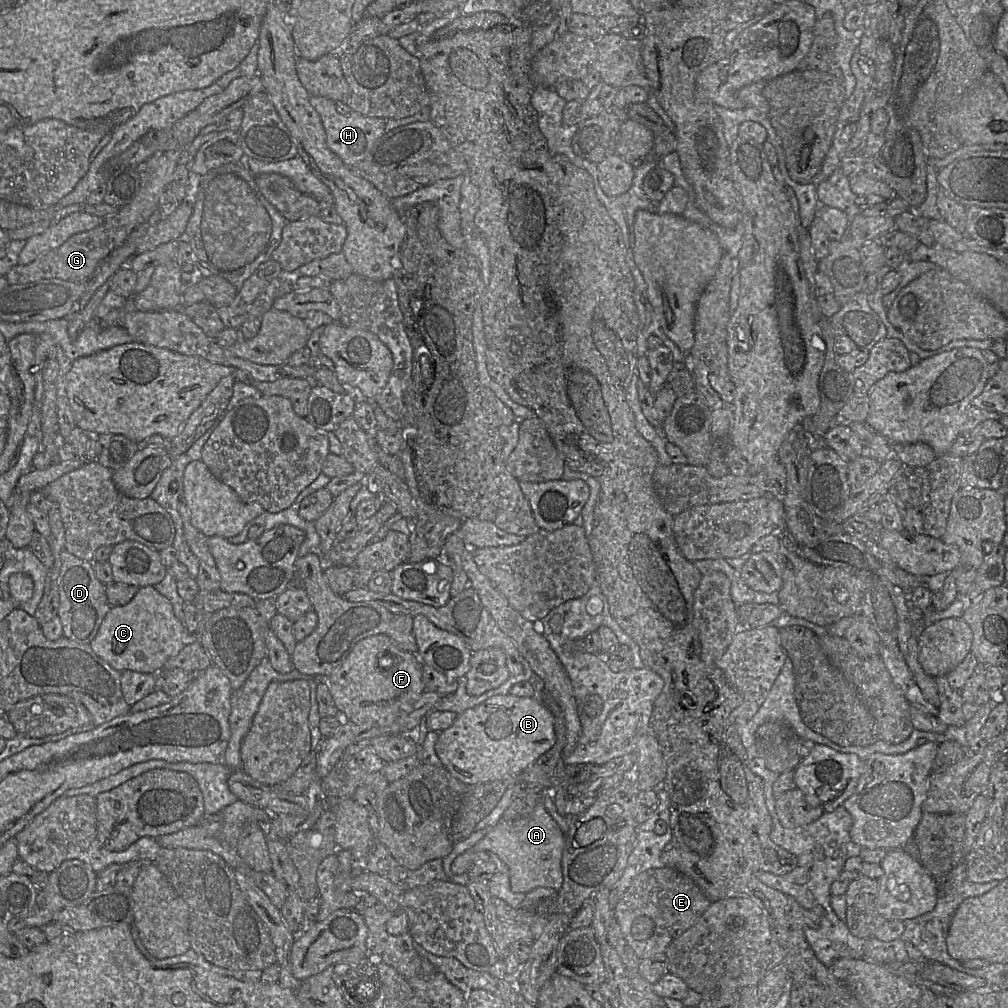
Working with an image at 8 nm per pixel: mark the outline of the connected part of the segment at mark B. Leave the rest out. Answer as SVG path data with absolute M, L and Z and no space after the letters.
M506 694L458 715L452 726L439 733L435 748L450 774L472 786L517 776L555 742L555 717L540 700Z

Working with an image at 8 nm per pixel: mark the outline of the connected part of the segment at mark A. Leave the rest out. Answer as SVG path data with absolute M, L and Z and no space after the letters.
M542 802L533 811L515 820L500 820L474 847L458 856L451 864L453 875L467 873L474 866L473 856L477 852L493 852L507 866L511 890L529 893L537 887L548 887L559 891L563 884L562 853L566 844L557 822L545 809Z

